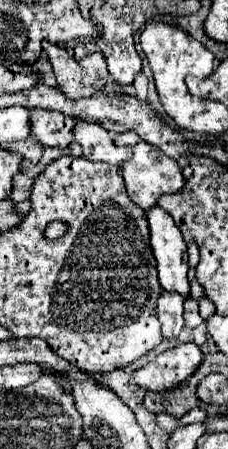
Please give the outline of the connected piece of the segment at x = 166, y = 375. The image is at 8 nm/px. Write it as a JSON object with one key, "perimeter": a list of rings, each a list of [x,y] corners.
{"perimeter":[[[181,343],[173,349],[167,349],[159,359],[151,361],[143,369],[137,369],[133,379],[139,387],[155,393],[173,391],[183,387],[187,379],[203,363],[203,353],[195,343]]]}

